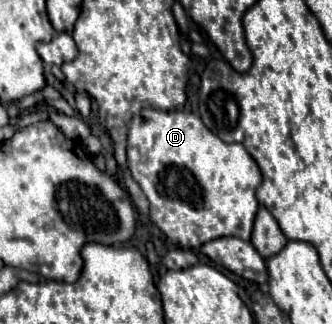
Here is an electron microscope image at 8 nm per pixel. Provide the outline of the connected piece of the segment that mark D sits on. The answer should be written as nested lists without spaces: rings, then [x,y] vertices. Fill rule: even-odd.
[[[142,109],[128,125],[126,133],[126,157],[132,179],[142,187],[150,201],[152,223],[178,247],[198,251],[206,241],[234,235],[250,241],[254,217],[258,211],[256,189],[262,181],[262,173],[256,161],[240,143],[224,143],[216,137],[198,115],[184,111],[160,111]]]

